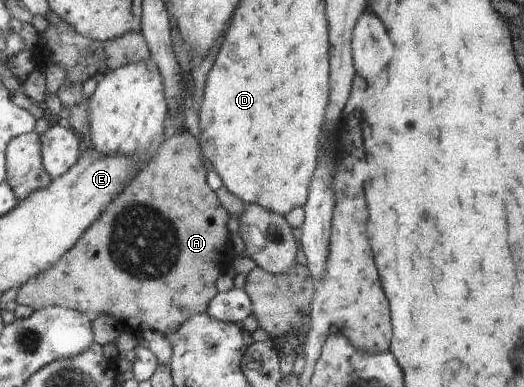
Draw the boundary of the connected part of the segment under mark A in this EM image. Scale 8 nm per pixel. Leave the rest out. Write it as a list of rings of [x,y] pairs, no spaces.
[[[188,130],[175,134],[175,136],[168,137],[161,148],[161,152],[153,158],[153,161],[139,172],[137,178],[132,180],[132,183],[127,186],[123,194],[119,194],[111,208],[105,212],[104,216],[92,226],[91,229],[85,233],[81,238],[79,244],[70,250],[61,260],[49,270],[45,272],[39,280],[34,280],[25,285],[21,290],[19,301],[30,305],[34,309],[39,309],[48,305],[61,305],[62,307],[69,307],[70,309],[85,312],[93,321],[101,318],[103,314],[113,316],[118,322],[118,327],[122,331],[130,332],[137,338],[140,338],[142,332],[145,330],[153,330],[161,332],[165,336],[177,332],[185,322],[191,320],[200,314],[207,313],[211,308],[213,300],[217,298],[217,294],[221,294],[221,286],[217,286],[217,282],[221,282],[221,278],[225,278],[225,274],[229,274],[229,268],[234,261],[234,247],[233,238],[231,238],[231,227],[229,220],[231,214],[225,208],[225,202],[221,202],[221,194],[217,194],[217,189],[213,190],[213,186],[209,186],[207,182],[207,166],[205,166],[204,150],[202,149],[200,138],[194,136]]]

